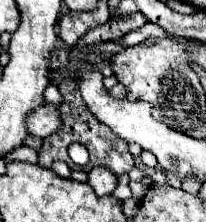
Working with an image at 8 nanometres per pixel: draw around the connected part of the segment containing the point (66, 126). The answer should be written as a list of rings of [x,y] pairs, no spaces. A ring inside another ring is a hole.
[[[63,79],[59,83],[59,91],[61,91],[63,101],[61,101],[61,105],[57,109],[59,109],[59,117],[61,117],[63,125],[61,125],[59,131],[55,131],[53,135],[43,139],[43,149],[37,153],[39,155],[39,165],[49,169],[53,165],[53,161],[65,161],[71,169],[77,169],[77,165],[67,155],[67,147],[71,143],[81,143],[81,145],[87,147],[87,151],[91,155],[91,161],[87,163],[87,167],[81,167],[83,171],[85,169],[91,171],[93,167],[107,167],[115,175],[129,173],[131,167],[133,167],[133,155],[129,153],[127,143],[121,141],[119,137],[115,137],[115,133],[111,129],[107,129],[107,125],[97,121],[95,115],[87,109],[87,105],[85,105],[85,101],[83,101],[83,97],[79,93],[79,81],[77,79]]]

